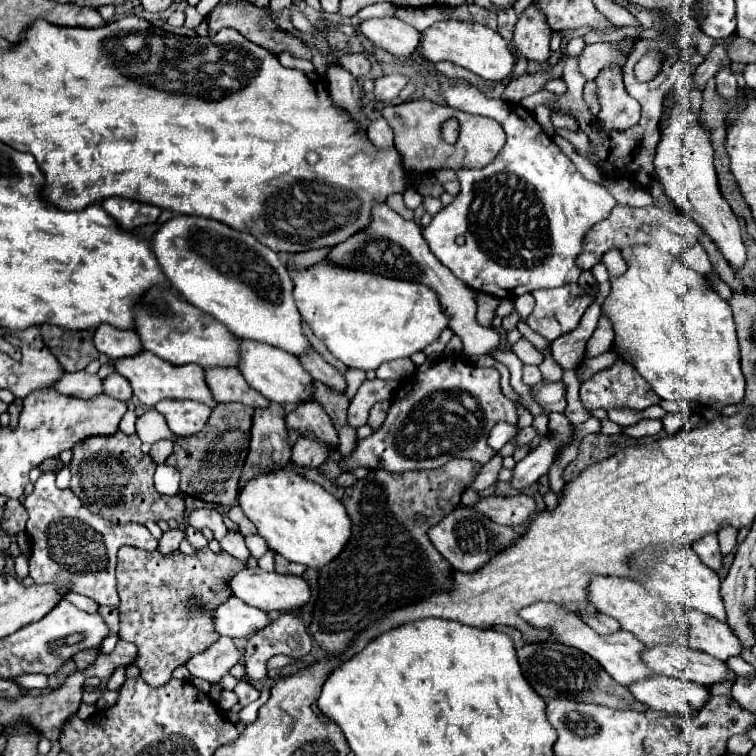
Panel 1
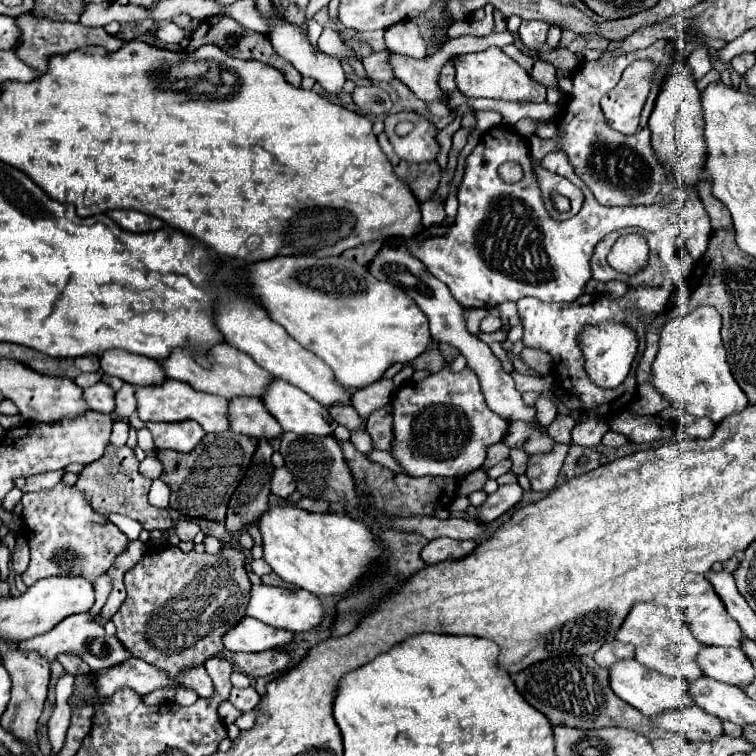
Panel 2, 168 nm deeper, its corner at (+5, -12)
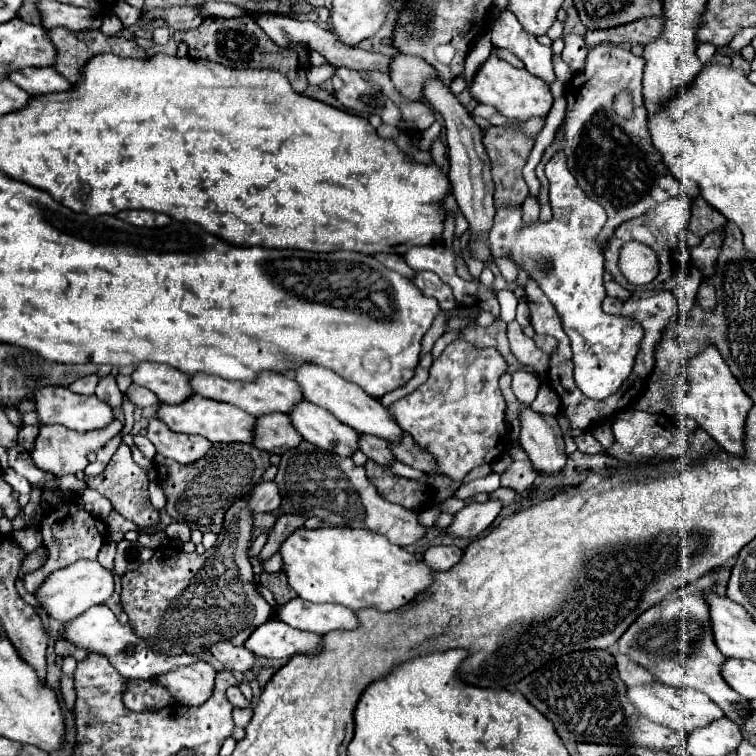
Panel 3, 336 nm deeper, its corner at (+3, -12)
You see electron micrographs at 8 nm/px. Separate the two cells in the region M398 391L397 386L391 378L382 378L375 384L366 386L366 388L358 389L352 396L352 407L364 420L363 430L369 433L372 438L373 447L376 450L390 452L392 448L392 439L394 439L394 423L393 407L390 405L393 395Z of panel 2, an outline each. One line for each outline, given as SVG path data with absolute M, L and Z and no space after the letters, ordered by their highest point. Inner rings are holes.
M382 378L375 384L358 389L352 396L351 406L365 422L371 412L390 405L396 391L398 388L391 378Z
M393 407L379 408L371 412L363 425L363 430L369 433L372 438L373 447L376 450L390 452L392 448L392 439L394 439Z

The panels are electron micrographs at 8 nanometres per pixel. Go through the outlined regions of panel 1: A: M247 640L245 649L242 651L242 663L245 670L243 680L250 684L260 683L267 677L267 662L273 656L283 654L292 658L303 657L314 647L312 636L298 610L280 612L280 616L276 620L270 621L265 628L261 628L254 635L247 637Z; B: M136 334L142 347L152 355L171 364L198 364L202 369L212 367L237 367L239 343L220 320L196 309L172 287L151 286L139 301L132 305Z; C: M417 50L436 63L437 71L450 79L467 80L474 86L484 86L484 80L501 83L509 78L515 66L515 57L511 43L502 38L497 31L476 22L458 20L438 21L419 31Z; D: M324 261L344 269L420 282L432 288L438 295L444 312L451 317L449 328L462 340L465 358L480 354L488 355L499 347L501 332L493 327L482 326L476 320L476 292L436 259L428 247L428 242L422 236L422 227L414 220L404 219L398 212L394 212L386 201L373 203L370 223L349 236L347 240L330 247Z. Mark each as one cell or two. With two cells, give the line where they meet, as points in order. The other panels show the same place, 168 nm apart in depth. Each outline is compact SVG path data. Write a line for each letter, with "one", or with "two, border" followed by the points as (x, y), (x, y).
A: one
B: one
C: two, border (436, 63), (440, 60), (451, 61), (473, 71), (484, 79)
D: one

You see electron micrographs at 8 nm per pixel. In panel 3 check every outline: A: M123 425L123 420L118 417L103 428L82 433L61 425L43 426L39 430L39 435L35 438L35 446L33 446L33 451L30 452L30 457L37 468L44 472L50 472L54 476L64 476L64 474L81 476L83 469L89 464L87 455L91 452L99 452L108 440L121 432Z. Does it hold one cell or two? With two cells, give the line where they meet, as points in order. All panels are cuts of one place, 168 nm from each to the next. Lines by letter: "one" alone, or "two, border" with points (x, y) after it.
A: one

